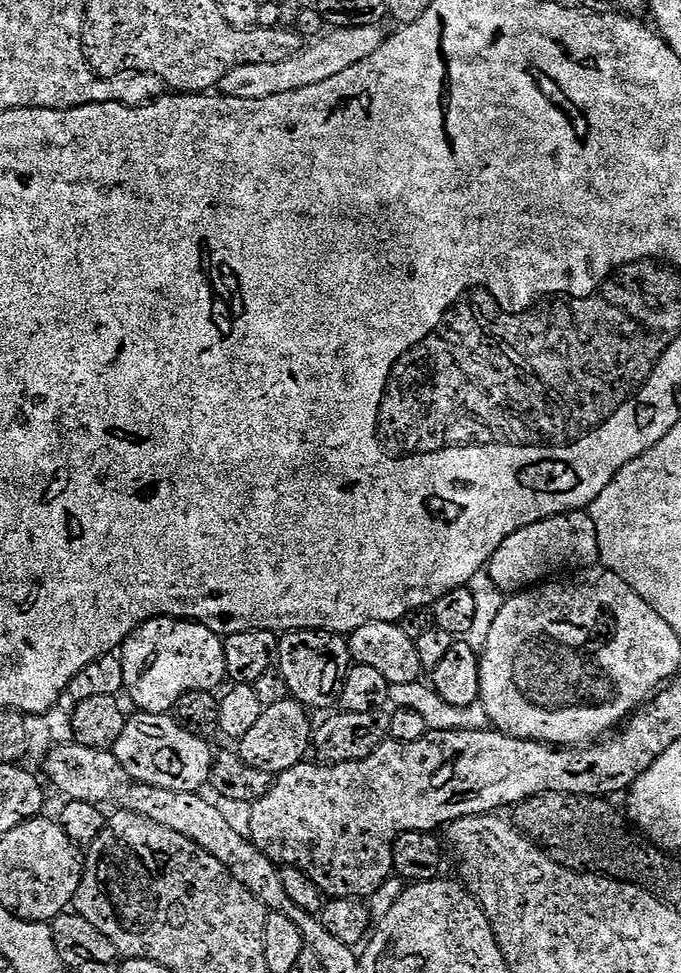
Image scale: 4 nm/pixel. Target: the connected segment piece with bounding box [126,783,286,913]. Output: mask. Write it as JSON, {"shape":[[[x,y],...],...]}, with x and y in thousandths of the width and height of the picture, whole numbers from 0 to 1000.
{"shape":[[[204,805],[189,808],[185,828],[191,834],[209,837],[210,840],[225,842],[226,845],[236,846],[238,849],[279,861],[288,868],[297,869],[304,877],[326,886],[344,902],[385,926],[395,936],[401,938],[419,936],[420,924],[410,891],[382,876],[363,858],[355,855],[354,858],[320,829],[286,814],[258,815],[258,813]]]}

